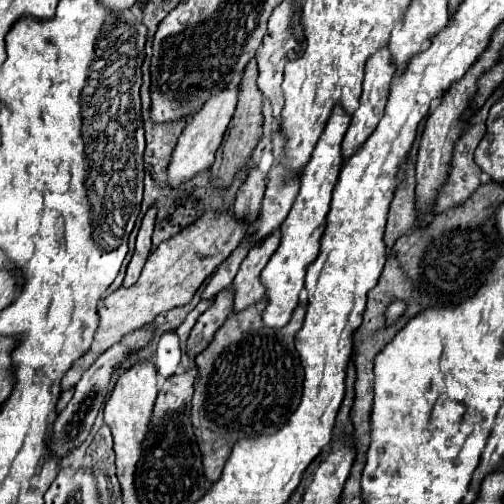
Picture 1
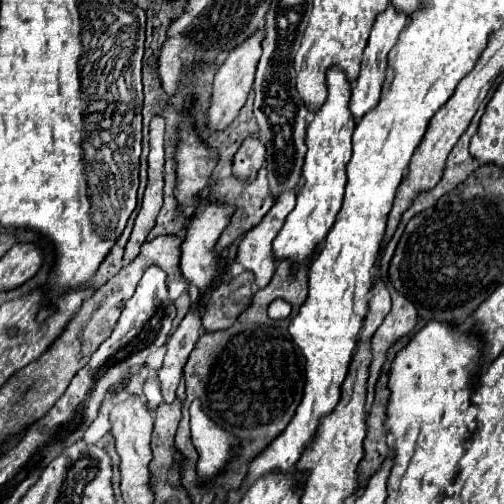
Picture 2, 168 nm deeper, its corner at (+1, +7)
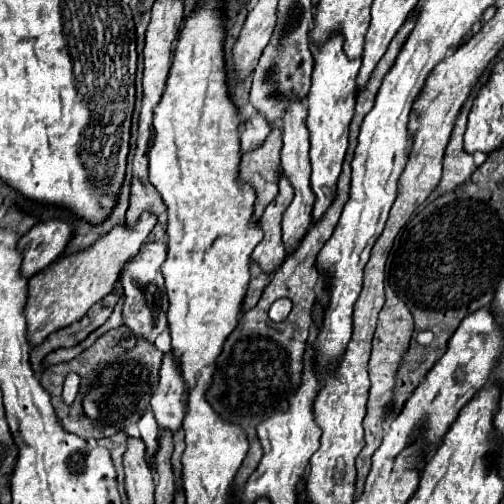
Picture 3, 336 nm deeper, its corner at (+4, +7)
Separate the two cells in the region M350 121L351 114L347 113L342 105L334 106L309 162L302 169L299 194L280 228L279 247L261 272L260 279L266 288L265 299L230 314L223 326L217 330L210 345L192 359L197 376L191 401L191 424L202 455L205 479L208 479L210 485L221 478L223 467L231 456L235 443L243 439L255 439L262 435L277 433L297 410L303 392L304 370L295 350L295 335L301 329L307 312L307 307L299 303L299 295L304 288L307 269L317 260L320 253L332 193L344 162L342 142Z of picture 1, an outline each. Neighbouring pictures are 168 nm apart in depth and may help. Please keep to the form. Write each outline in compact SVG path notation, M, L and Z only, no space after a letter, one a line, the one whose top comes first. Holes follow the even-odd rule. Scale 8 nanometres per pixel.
M342 105L334 106L323 133L310 155L309 162L302 169L299 194L280 228L279 247L273 252L261 272L260 279L265 284L265 300L268 302L265 311L262 312L262 322L269 328L283 328L289 323L293 311L299 304L299 295L304 288L307 269L317 260L320 253L321 238L326 229L332 193L344 162L342 142L350 121L351 114L347 113Z
M264 299L228 316L217 330L213 341L192 359L197 369L191 401L191 424L202 455L205 479L210 485L221 478L223 467L231 456L235 443L277 433L297 410L303 392L304 370L295 350L295 335L301 329L307 312L303 303L297 304L291 320L283 328L269 328L262 322L262 312L268 302Z

